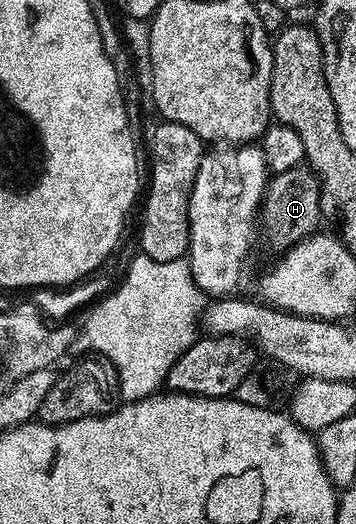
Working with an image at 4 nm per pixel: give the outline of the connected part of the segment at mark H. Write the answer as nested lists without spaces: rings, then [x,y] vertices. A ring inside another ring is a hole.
[[[301,163],[286,171],[275,174],[264,188],[264,197],[260,201],[258,229],[262,241],[272,249],[291,250],[299,241],[305,241],[321,228],[320,217],[320,181],[315,171]]]

